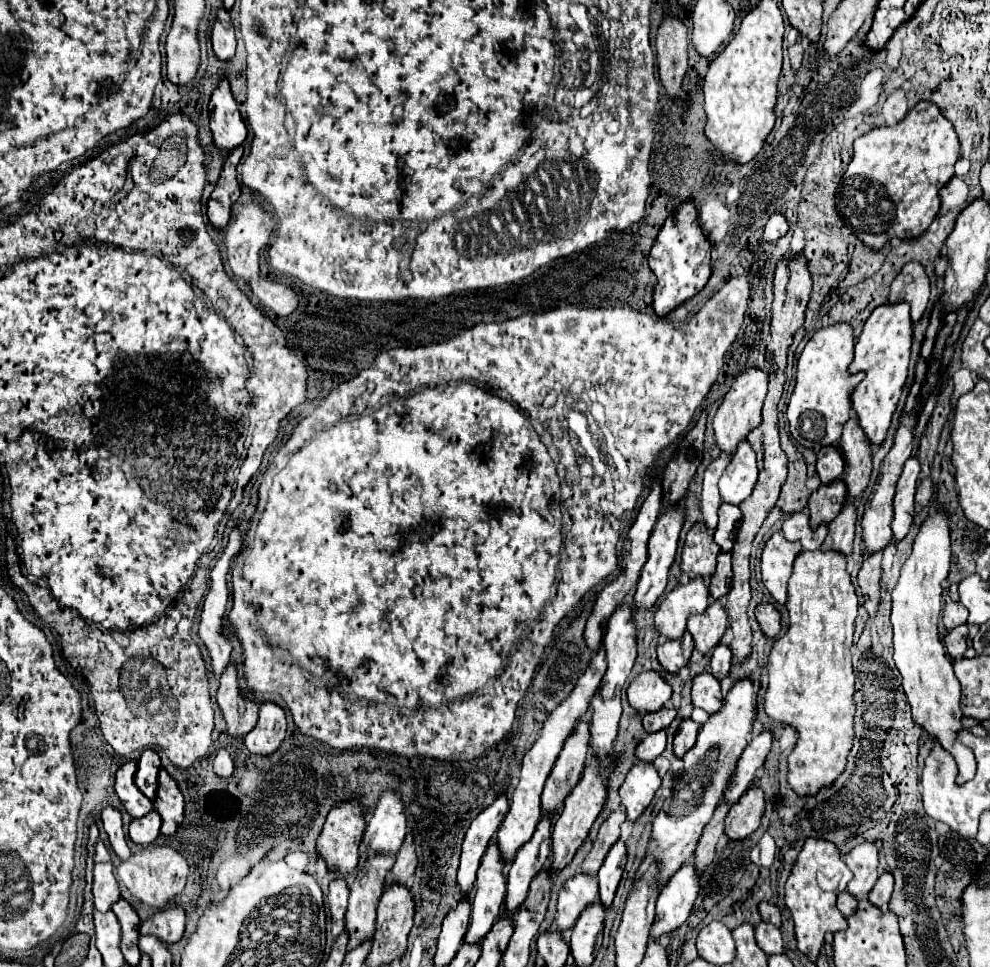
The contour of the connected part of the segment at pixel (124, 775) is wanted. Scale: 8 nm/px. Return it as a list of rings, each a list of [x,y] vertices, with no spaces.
[[[127,761],[119,771],[117,771],[117,781],[115,781],[115,791],[125,807],[125,811],[137,819],[149,811],[153,811],[153,803],[137,789],[135,785],[135,771],[137,771],[137,763],[135,761]]]

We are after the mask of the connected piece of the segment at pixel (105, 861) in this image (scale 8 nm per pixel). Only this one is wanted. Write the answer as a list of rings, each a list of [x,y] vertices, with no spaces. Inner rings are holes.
[[[103,841],[95,847],[95,869],[93,869],[93,897],[95,897],[95,909],[105,913],[111,909],[111,905],[121,899],[119,885],[113,875],[113,863],[107,847]]]

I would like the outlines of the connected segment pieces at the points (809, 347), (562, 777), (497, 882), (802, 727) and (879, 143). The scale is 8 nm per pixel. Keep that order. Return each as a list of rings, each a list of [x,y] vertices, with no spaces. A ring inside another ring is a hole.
[[[845,323],[819,329],[801,351],[801,357],[797,361],[797,385],[787,405],[789,429],[797,445],[819,451],[821,447],[835,445],[837,439],[841,437],[841,429],[845,421],[851,417],[849,393],[853,393],[853,385],[857,385],[861,377],[865,377],[863,373],[857,375],[849,373],[853,351],[855,351],[853,327]]]
[[[581,719],[573,735],[565,741],[565,747],[555,767],[547,777],[541,797],[543,815],[557,817],[561,813],[565,797],[573,791],[577,779],[581,779],[581,769],[585,767],[587,751],[589,751],[589,729],[587,729],[587,719]]]
[[[495,839],[485,851],[481,867],[477,871],[475,893],[471,897],[471,921],[465,941],[469,945],[477,945],[485,939],[485,933],[493,927],[499,913],[503,911],[505,901],[505,877],[503,877],[503,861],[497,849]]]
[[[801,551],[793,563],[793,575],[789,579],[789,631],[779,637],[771,649],[767,671],[769,685],[765,693],[765,711],[769,717],[791,725],[799,731],[797,745],[789,755],[789,785],[799,793],[817,793],[821,787],[831,785],[841,769],[845,769],[845,759],[853,741],[853,717],[855,717],[855,673],[851,663],[851,645],[855,631],[859,599],[847,571],[847,557],[841,553],[821,553],[821,551]]]
[[[917,103],[907,117],[897,125],[883,125],[855,139],[855,155],[843,173],[841,189],[837,191],[837,213],[851,225],[871,249],[883,249],[893,237],[909,239],[927,231],[939,211],[939,189],[953,177],[953,167],[959,159],[959,139],[953,125],[941,115],[935,103]]]

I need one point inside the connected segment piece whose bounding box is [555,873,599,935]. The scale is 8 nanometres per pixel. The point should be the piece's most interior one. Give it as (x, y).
(579, 892)

